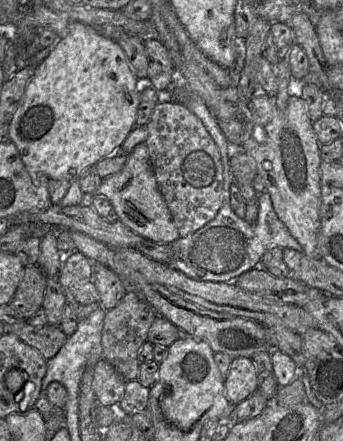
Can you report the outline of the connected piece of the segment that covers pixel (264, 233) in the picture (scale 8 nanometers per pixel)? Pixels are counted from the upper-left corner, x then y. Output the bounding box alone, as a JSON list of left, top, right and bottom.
[167,90,303,283]

